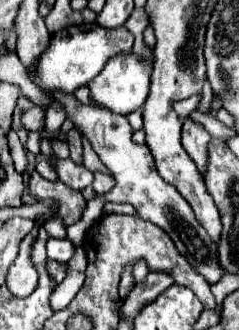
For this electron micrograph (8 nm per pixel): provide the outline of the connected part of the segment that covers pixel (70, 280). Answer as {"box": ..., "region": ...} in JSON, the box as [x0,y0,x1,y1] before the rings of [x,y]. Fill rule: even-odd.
{"box":[49,247,87,311],"region":[[[77,247],[73,257],[67,261],[69,271],[65,275],[65,279],[53,289],[51,297],[49,297],[49,305],[53,311],[61,311],[65,309],[73,297],[79,293],[83,281],[85,281],[85,267],[87,267],[87,257],[83,247]]]}

